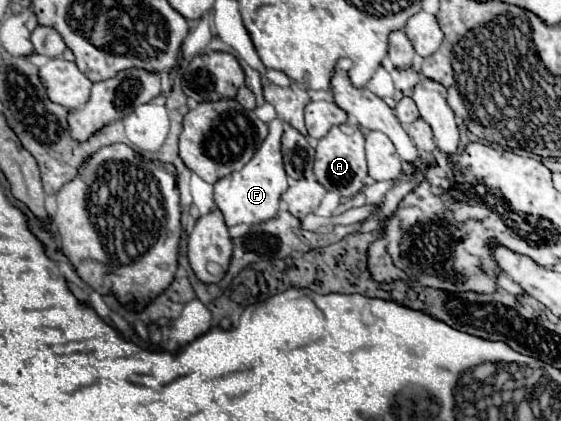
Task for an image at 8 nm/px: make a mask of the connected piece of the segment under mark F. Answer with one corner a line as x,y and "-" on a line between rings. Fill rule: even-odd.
279,118
269,122
269,136
255,152
255,156
239,170
215,182
215,206
221,210
227,226
237,224
259,224
271,220
279,208
279,196
287,190
287,174
281,158
281,134
283,122

